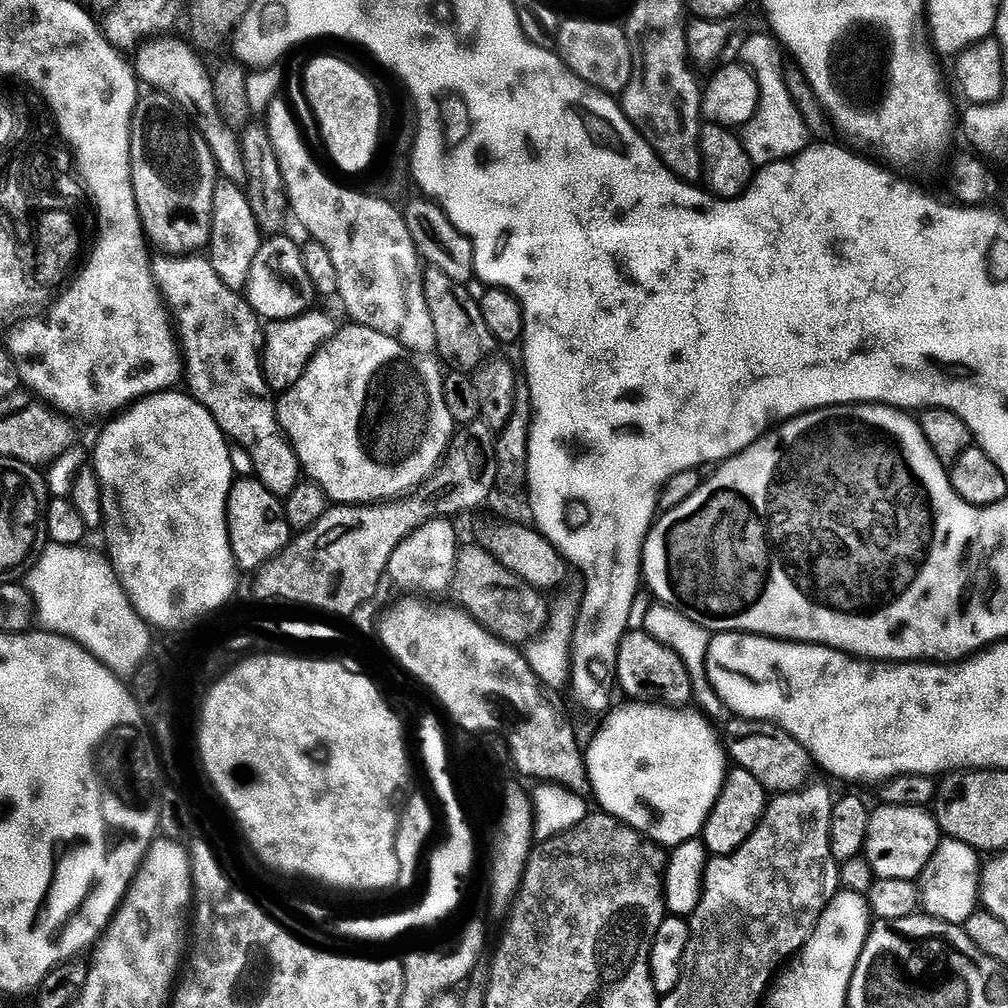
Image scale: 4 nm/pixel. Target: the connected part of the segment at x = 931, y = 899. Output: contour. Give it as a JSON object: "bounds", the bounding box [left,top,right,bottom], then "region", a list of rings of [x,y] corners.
{"bounds":[918,839,982,925],"region":[[[941,839],[918,881],[918,900],[923,911],[947,924],[963,925],[981,903],[982,856],[966,842]]]}

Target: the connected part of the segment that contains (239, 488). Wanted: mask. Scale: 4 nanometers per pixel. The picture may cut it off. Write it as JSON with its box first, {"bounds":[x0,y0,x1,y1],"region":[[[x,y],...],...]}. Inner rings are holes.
{"bounds":[228,478,294,569],"region":[[[240,478],[232,485],[228,500],[228,532],[233,557],[241,569],[263,568],[294,539],[285,501],[266,490],[262,481],[255,478]]]}

